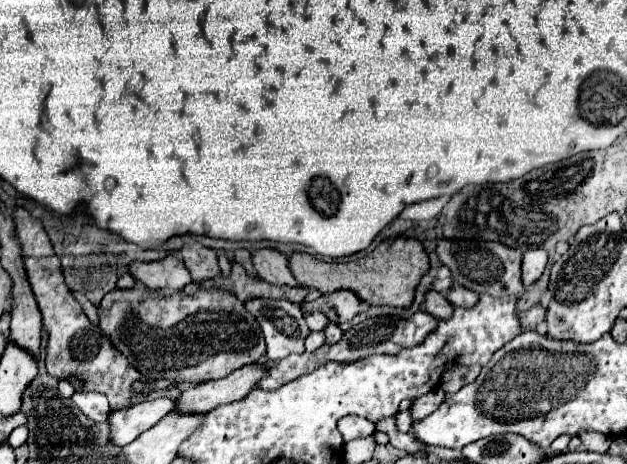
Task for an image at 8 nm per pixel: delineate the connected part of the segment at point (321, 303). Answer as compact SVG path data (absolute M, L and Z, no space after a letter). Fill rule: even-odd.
M336 290L334 294L322 294L314 302L302 304L302 310L312 312L320 310L326 314L326 318L334 324L342 324L352 320L358 312L364 310L364 302L352 292L352 290Z

